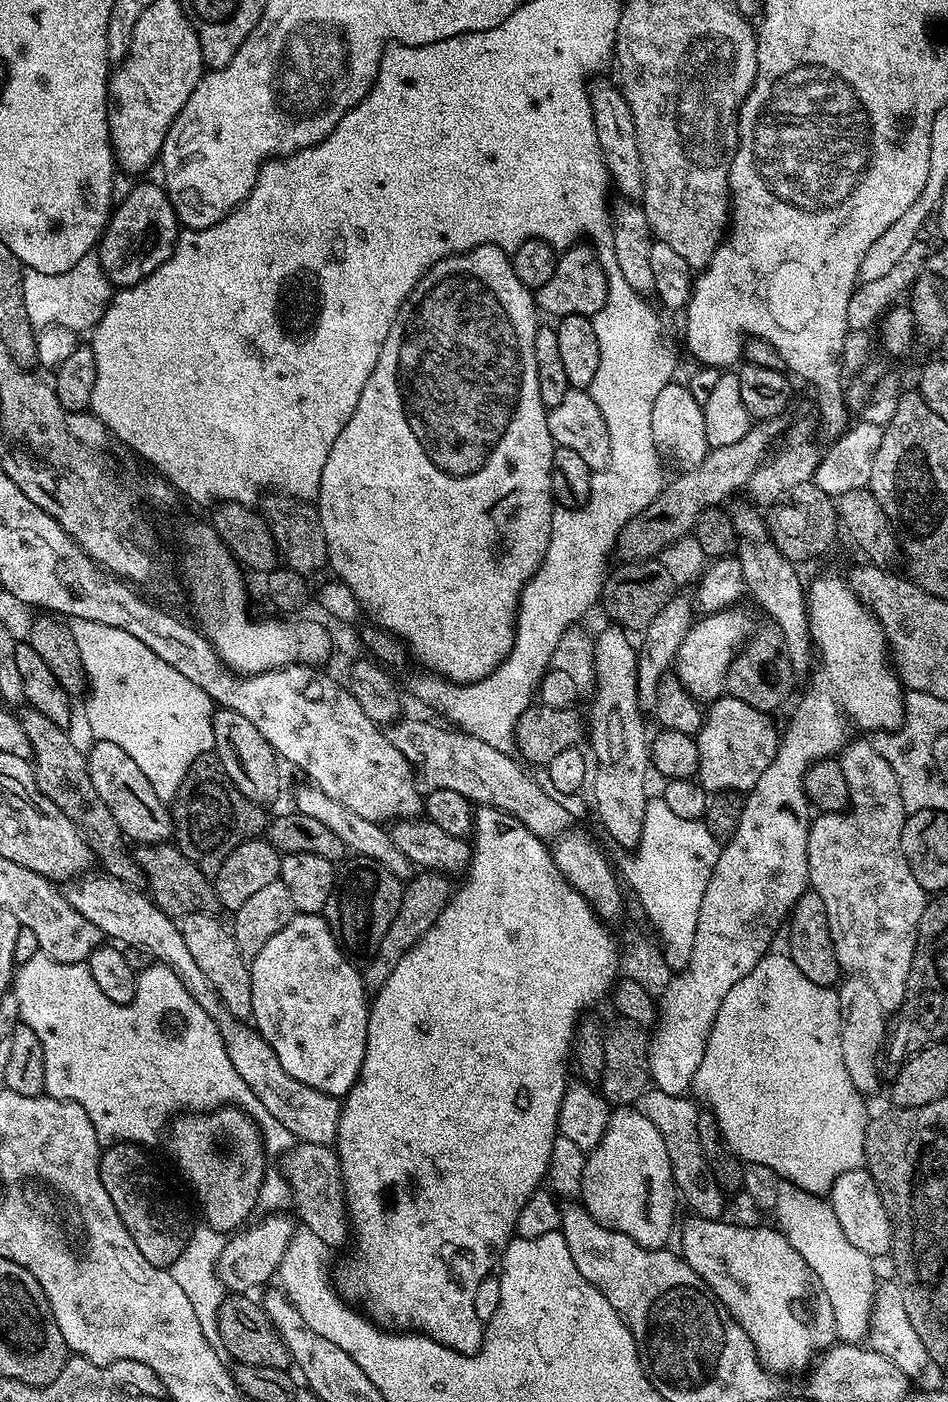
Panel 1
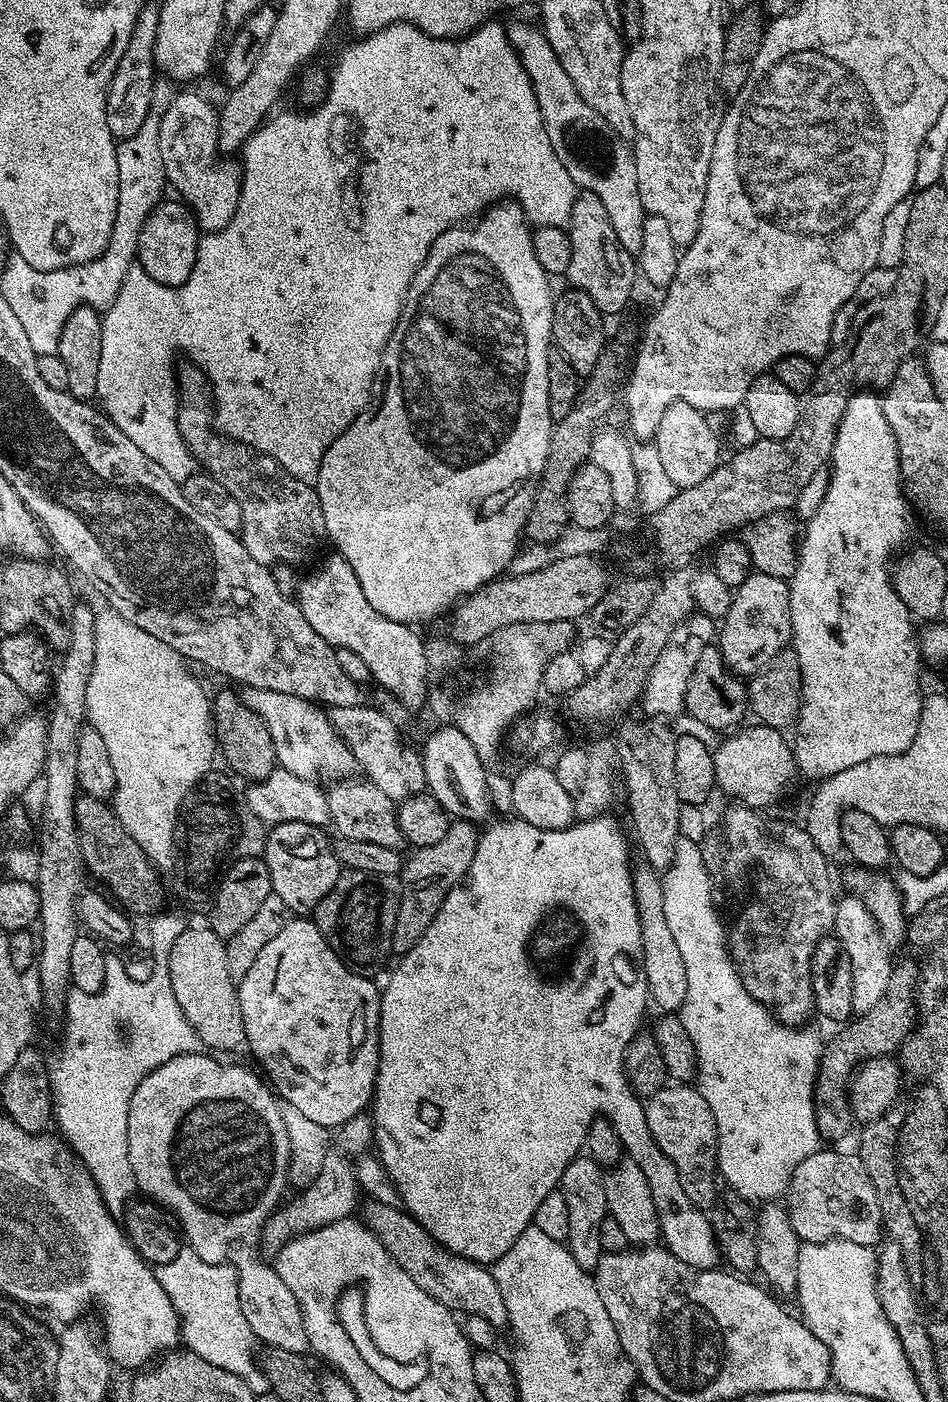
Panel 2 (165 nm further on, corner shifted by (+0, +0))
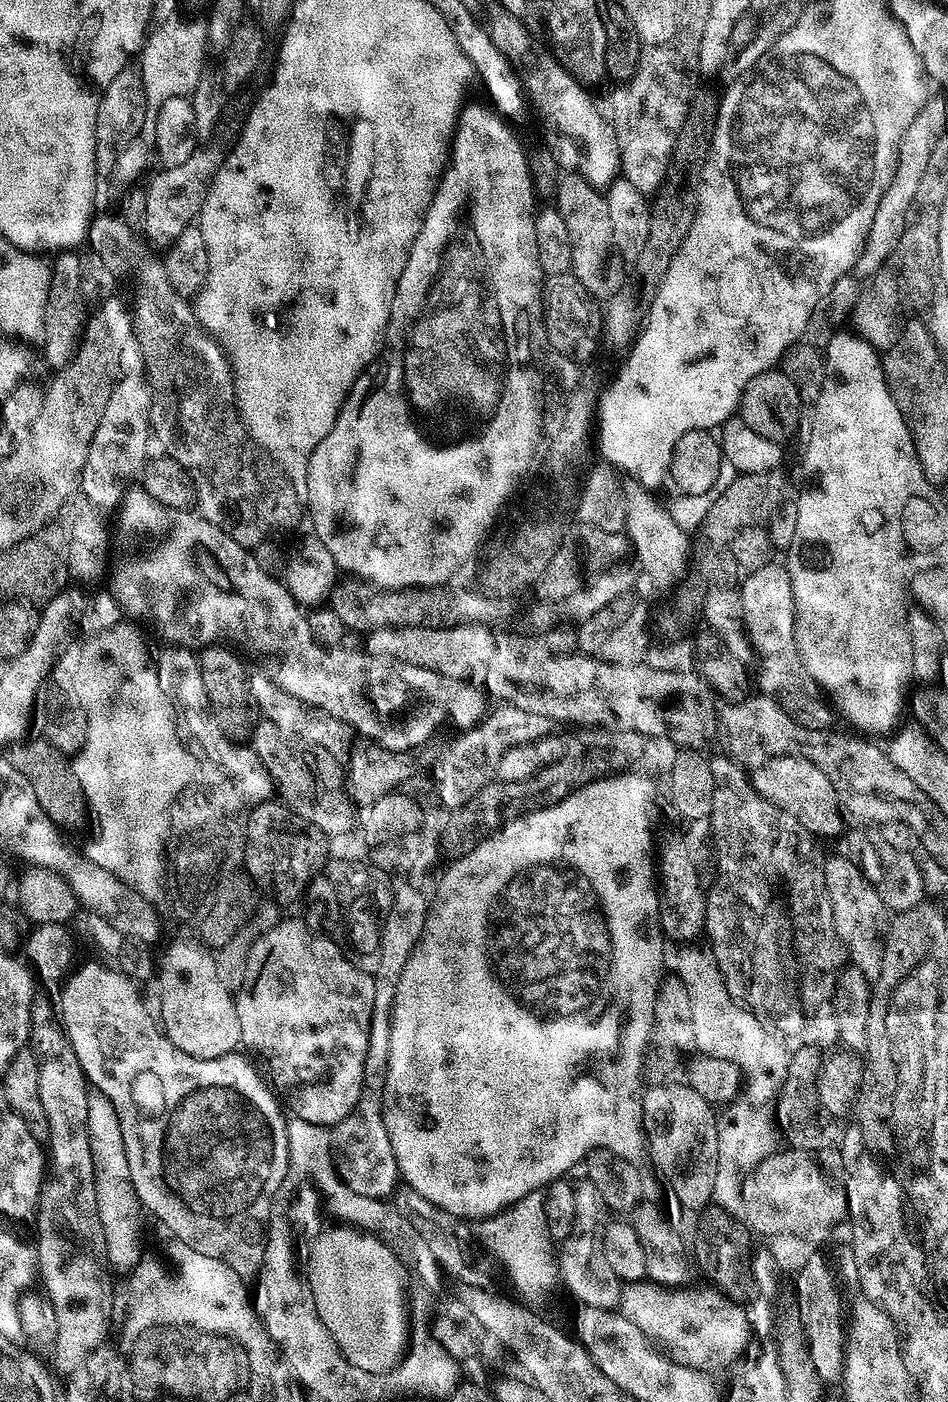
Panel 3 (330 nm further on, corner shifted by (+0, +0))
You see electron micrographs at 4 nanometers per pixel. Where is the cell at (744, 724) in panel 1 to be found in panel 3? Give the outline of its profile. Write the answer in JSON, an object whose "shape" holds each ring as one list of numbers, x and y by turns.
{"shape":[[805,760,785,761,774,767,760,770,751,777,752,784,773,806,794,818,813,837,836,836,844,828,845,813,840,807,840,799,830,786,830,778]]}

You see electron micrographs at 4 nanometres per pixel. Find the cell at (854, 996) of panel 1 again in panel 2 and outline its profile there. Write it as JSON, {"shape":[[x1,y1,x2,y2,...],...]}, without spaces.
{"shape":[[855,894,841,895,836,901,836,922,834,939,840,943,840,951,848,959,850,974,854,974,853,1013,859,1014,866,1010,874,1010,878,1006,882,994,886,994,886,986,890,986,894,960,888,957,889,945,884,943,880,927,870,910]]}

